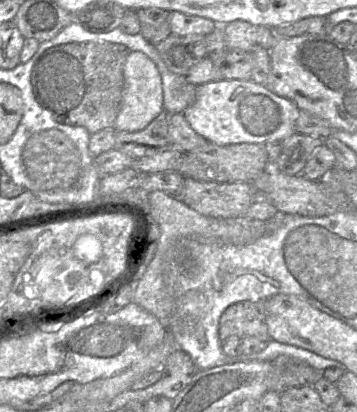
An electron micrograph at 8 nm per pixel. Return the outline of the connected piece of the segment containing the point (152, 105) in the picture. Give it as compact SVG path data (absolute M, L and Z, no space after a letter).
M131 51L124 65L122 105L116 117L116 131L135 132L144 129L163 108L163 85L157 65L143 52Z

